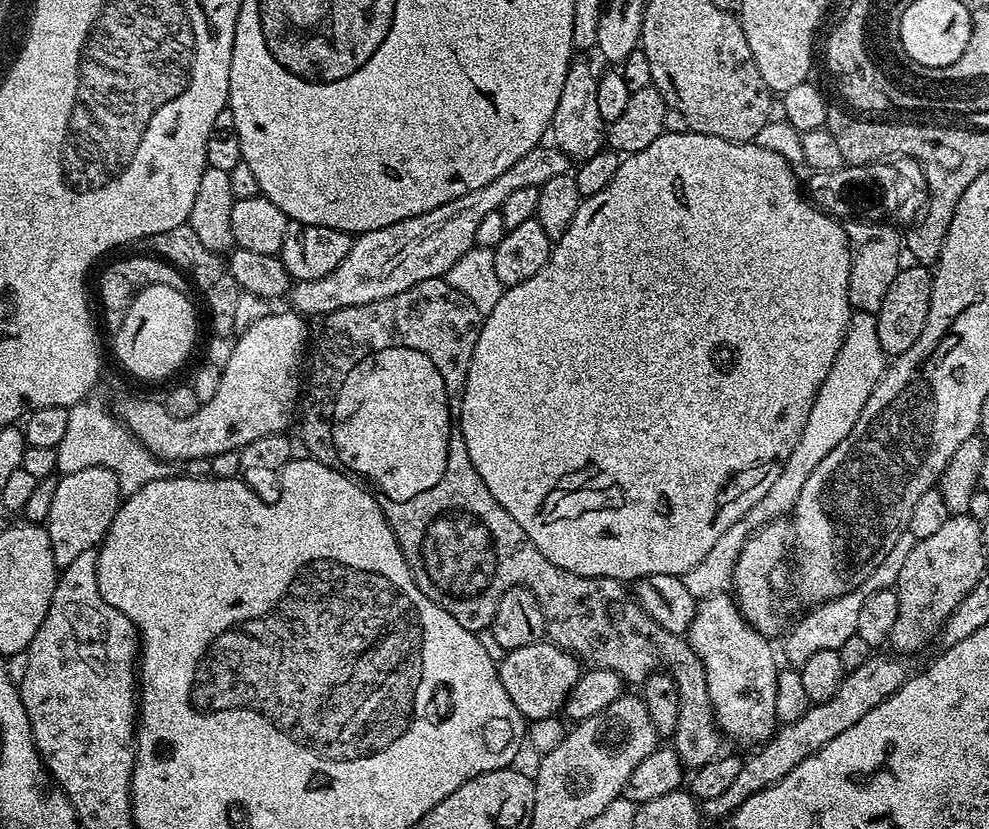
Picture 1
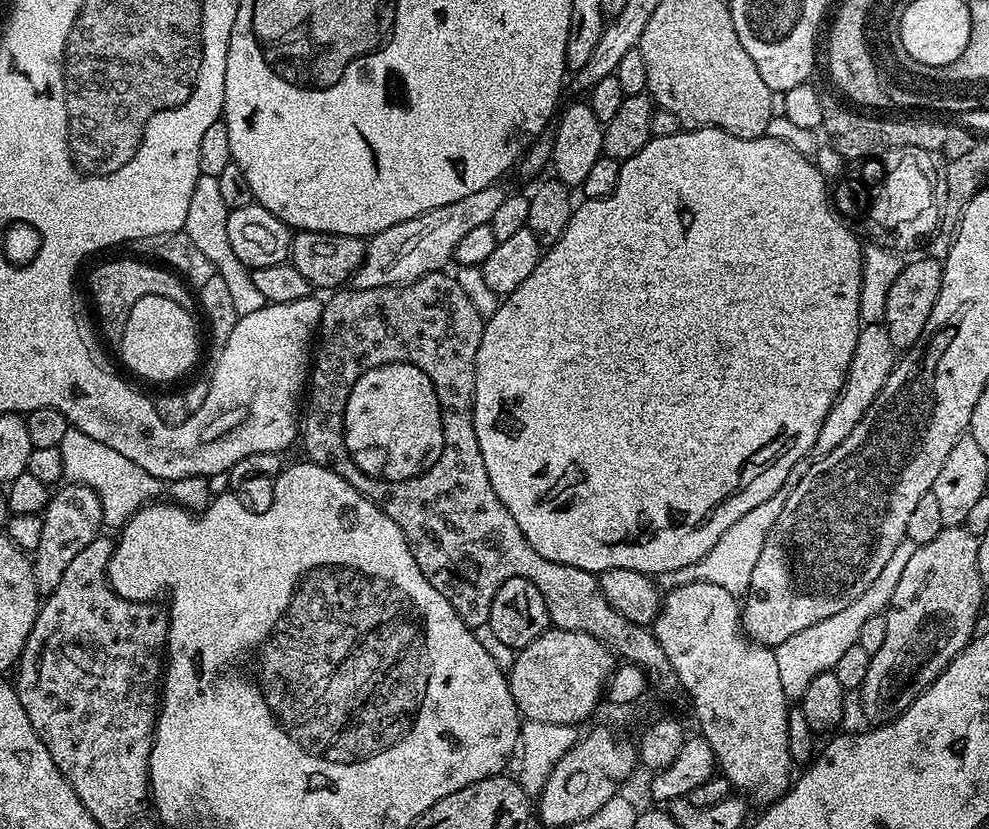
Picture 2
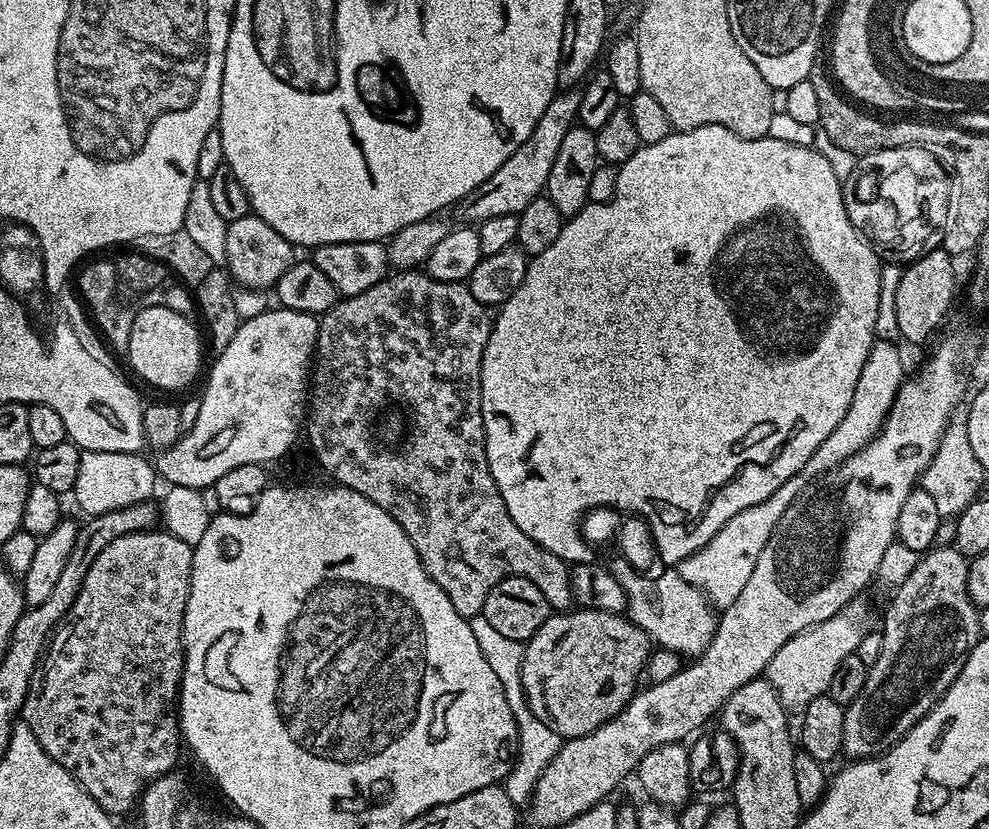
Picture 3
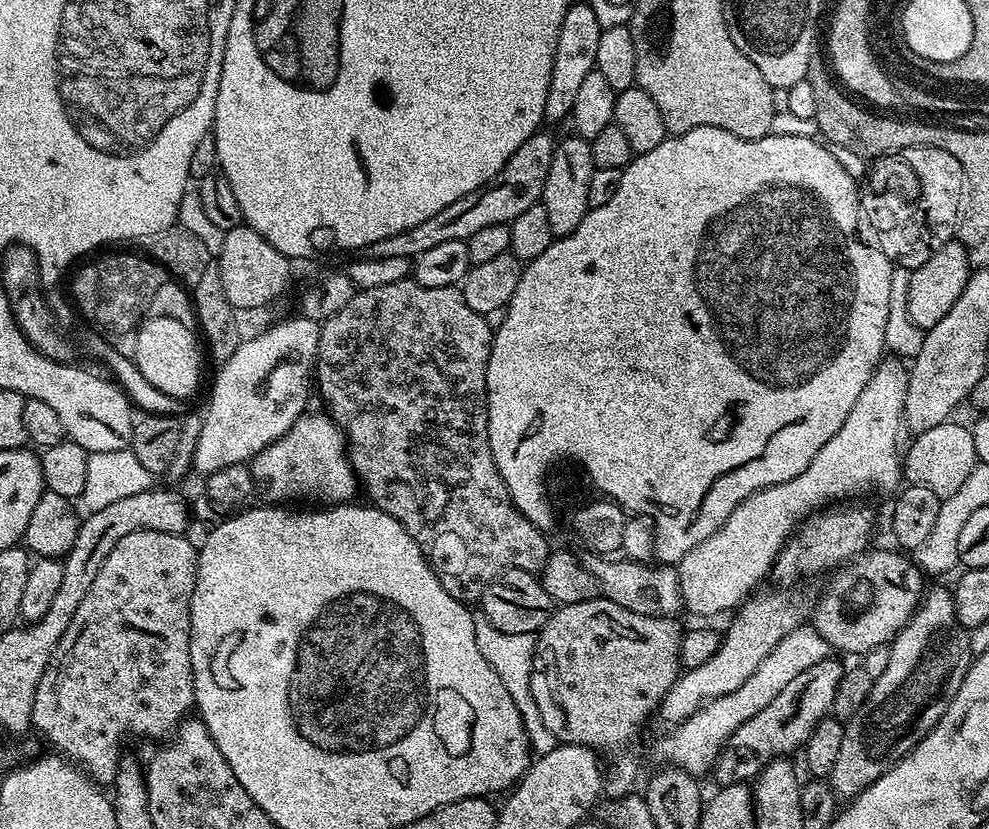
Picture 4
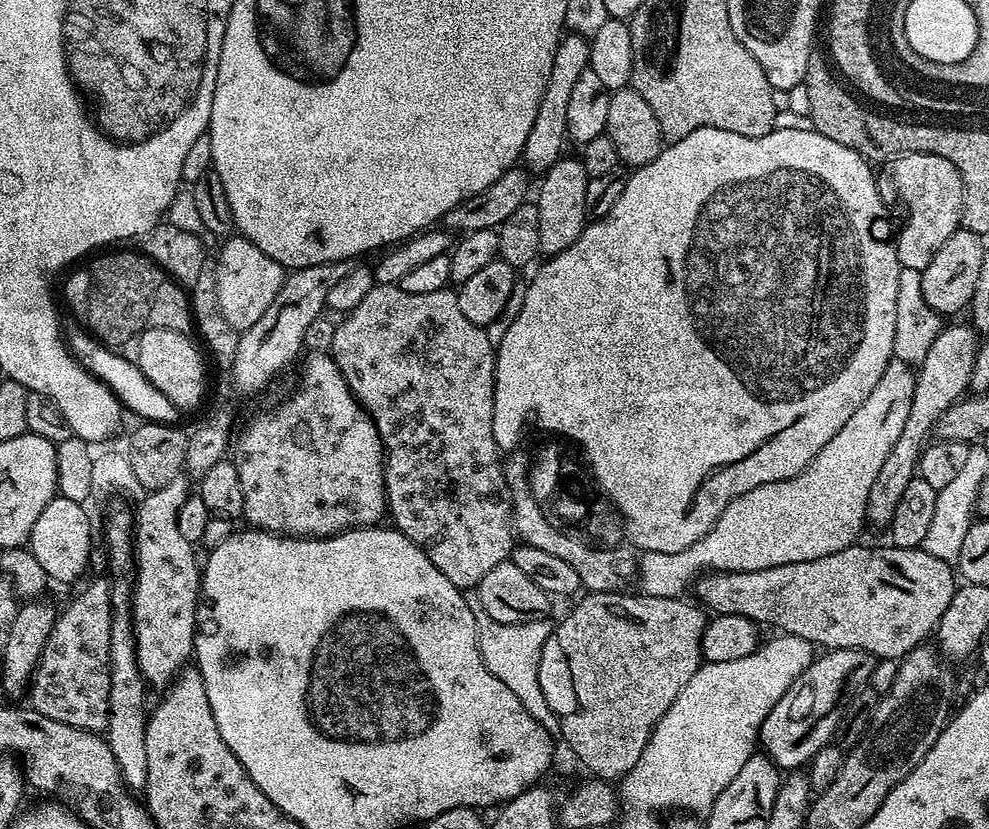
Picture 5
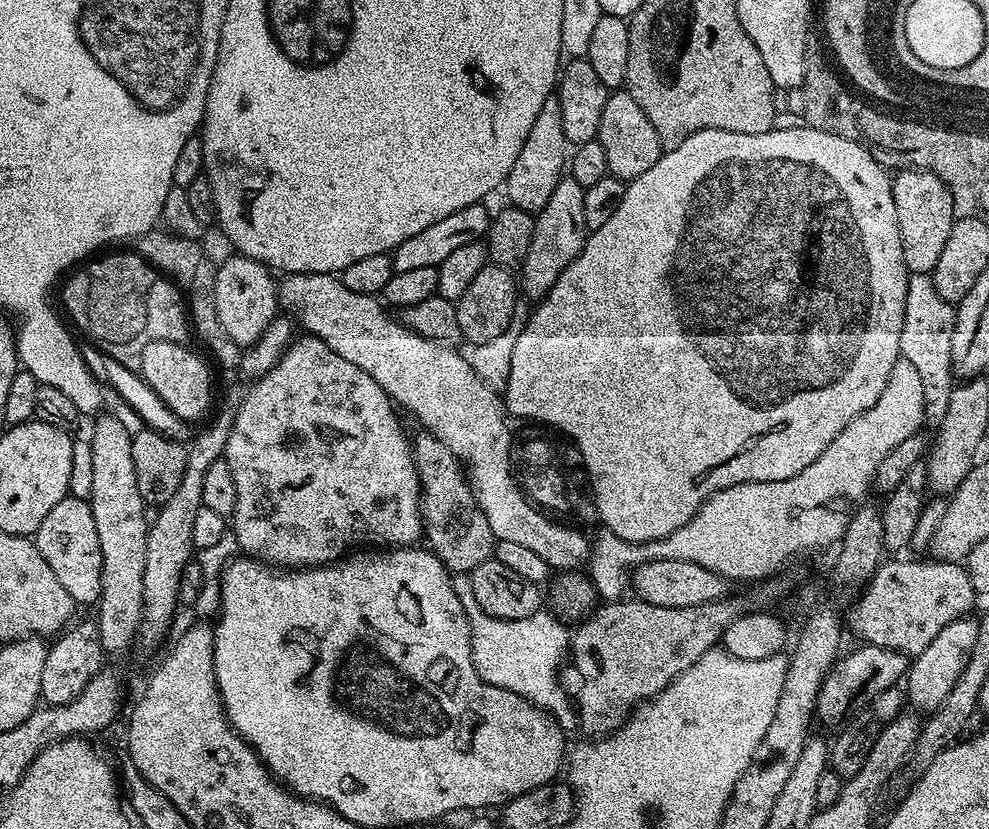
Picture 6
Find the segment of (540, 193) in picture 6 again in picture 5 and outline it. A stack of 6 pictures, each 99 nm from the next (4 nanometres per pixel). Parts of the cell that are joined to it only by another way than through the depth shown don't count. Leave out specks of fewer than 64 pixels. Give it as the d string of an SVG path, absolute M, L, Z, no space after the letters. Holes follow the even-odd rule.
M575 34L561 35L554 54L554 66L550 66L550 82L546 82L546 94L542 94L538 114L534 118L534 127L530 129L530 138L526 138L526 146L522 153L523 163L533 173L535 173L534 171L537 174L547 172L551 164L555 164L565 155L564 144L566 145L568 140L566 109L578 74L582 74L582 70L589 68L589 58L590 50L588 49L588 40L585 37Z

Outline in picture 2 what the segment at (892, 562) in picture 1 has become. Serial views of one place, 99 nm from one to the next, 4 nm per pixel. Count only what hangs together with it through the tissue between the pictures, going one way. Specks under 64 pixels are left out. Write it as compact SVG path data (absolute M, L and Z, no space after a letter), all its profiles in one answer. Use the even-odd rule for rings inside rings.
M893 562L886 565L882 574L878 574L878 578L874 578L874 582L870 582L870 586L862 590L862 594L858 594L854 602L850 602L846 618L814 622L814 626L802 630L794 638L786 638L786 642L775 645L778 678L782 678L784 693L789 698L803 696L806 686L814 682L819 672L833 671L838 658L842 658L842 654L846 654L850 646L858 644L858 633L861 632L867 619L879 616L887 609L890 598L894 594L894 586L898 586L898 578L902 578L902 563Z

